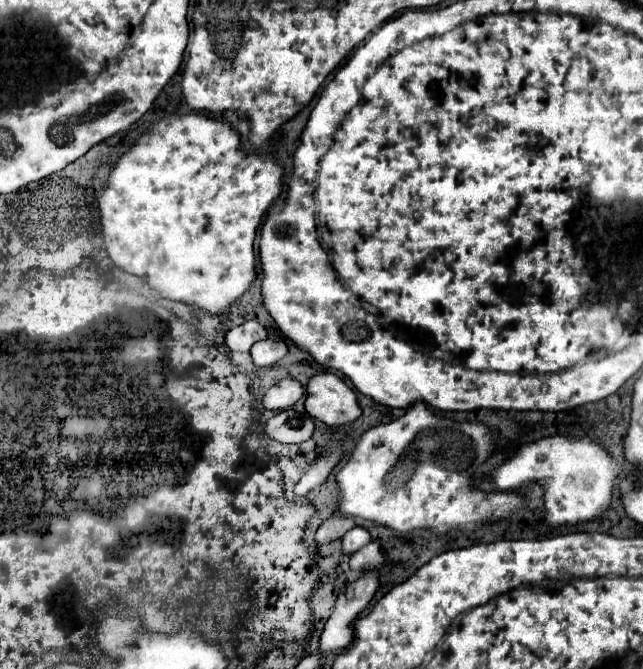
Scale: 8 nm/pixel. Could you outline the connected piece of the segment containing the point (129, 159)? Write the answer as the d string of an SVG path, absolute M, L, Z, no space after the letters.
M184 114L184 116L166 116L156 126L152 126L146 134L138 138L138 142L118 158L114 170L108 176L108 184L98 200L100 204L100 216L102 216L102 234L106 250L116 266L122 270L142 276L148 280L148 284L158 290L164 298L186 302L198 310L206 310L212 314L224 314L232 302L236 302L252 284L256 272L254 272L254 236L256 228L262 220L262 216L268 212L268 208L274 204L274 200L280 196L282 190L282 168L274 164L270 156L252 156L244 154L240 150L240 136L224 122L212 120L204 114Z

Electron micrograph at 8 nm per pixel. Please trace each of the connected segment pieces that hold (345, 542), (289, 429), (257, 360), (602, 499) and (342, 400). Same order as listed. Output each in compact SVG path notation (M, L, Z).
M354 526L352 530L348 530L342 538L342 550L346 554L352 554L356 552L356 548L362 548L362 544L368 544L370 542L370 534L366 528L362 526Z
M292 408L278 412L266 422L266 434L282 444L298 444L312 436L314 422L308 414L294 412Z
M260 340L252 346L250 354L256 366L272 366L278 360L282 360L286 356L288 348L284 342L276 342L276 340Z
M554 434L540 438L536 442L520 446L508 460L492 470L490 478L500 492L518 490L530 482L542 482L544 494L544 524L554 526L576 526L598 518L612 504L614 484L620 476L618 462L610 452L594 438L582 436L572 438L564 434Z
M332 372L310 378L306 386L306 412L326 426L352 424L362 414L354 390Z

